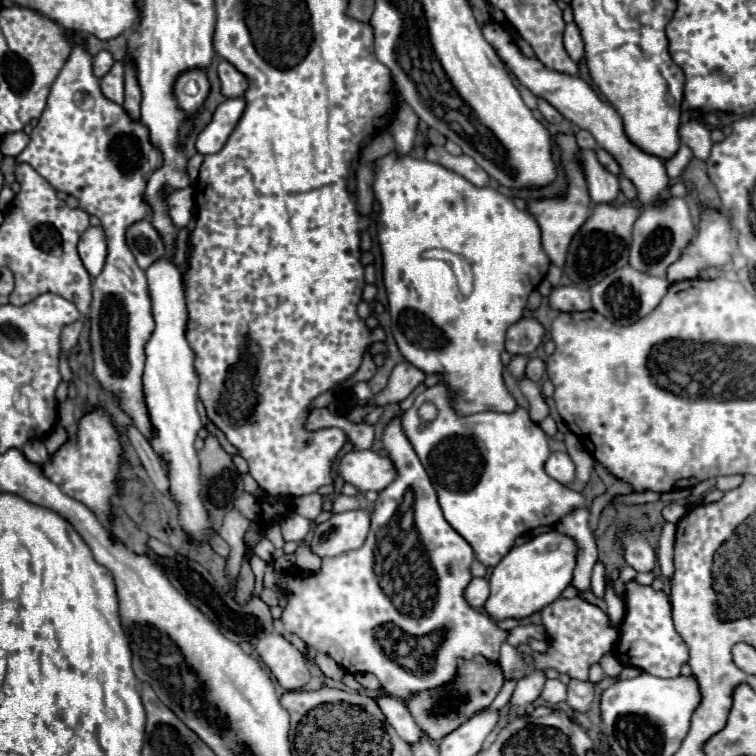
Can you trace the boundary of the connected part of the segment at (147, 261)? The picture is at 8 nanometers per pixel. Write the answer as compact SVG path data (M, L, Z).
M148 218L134 222L128 228L126 244L132 250L136 262L142 270L146 270L154 260L158 260L164 254L164 244L162 244L158 232L152 228Z

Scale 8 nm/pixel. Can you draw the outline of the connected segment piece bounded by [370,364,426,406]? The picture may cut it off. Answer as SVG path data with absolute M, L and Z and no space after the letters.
M398 364L392 374L390 374L390 382L388 386L373 397L370 404L376 406L384 406L384 404L400 404L402 400L406 400L410 396L410 392L422 384L424 380L424 372L420 372L416 366L412 364Z

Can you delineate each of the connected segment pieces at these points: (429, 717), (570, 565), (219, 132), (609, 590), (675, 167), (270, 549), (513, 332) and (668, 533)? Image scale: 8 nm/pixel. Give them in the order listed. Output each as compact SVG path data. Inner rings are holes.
M476 656L474 660L464 664L464 668L460 668L460 680L456 680L456 684L446 684L444 688L436 688L436 692L422 692L420 696L412 696L406 706L414 716L416 724L420 724L422 732L432 740L440 740L456 730L460 724L470 720L476 712L484 710L496 698L502 684L504 680L500 666L492 668L488 660L480 660L480 656Z
M560 530L538 534L526 544L512 548L490 576L490 598L484 604L486 612L494 620L520 620L558 600L562 590L568 588L572 580L572 570L576 566L576 550L576 542Z
M230 98L226 102L222 102L212 120L208 122L208 126L198 134L196 138L196 150L200 154L216 154L222 150L222 146L226 144L230 132L234 130L234 126L238 124L242 112L244 112L246 102L242 98Z
M613 583L606 584L604 598L608 606L607 615L612 626L615 626L619 624L624 617L624 601L616 595Z
M682 144L682 146L680 146L680 150L678 150L670 160L666 160L666 162L664 162L666 172L668 172L668 178L670 178L670 180L678 178L678 174L684 170L684 166L688 164L688 160L690 160L690 158L692 158L690 148Z
M262 538L262 540L256 544L254 554L256 554L258 558L262 558L264 562L270 562L270 560L274 558L274 546L272 546L272 542L270 542L268 538Z
M522 318L508 328L506 334L506 350L510 354L532 354L542 342L544 328L536 318Z
M666 522L660 534L660 544L658 544L658 562L660 570L664 576L672 576L674 566L672 566L672 552L674 552L674 534L676 534L676 524Z

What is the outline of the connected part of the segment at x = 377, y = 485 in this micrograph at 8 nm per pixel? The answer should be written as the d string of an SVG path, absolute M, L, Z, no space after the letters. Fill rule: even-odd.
M374 450L348 452L340 460L338 470L342 478L354 484L360 492L366 490L380 492L396 478L396 466L390 460L390 456L380 456Z

